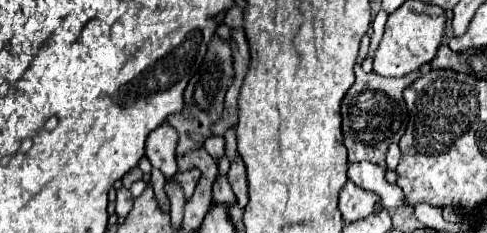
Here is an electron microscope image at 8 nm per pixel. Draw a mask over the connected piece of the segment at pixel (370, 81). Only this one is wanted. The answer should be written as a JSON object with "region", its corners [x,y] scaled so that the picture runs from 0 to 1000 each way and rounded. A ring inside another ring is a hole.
{"region":[[[733,262],[729,356],[704,416],[704,605],[721,700],[762,691],[774,708],[778,691],[791,682],[795,631],[803,614],[819,614],[819,597],[832,571],[836,502],[840,502],[840,485],[832,476],[836,451],[828,425],[828,382],[840,373],[856,330],[864,330],[864,305],[852,305],[823,339],[778,330],[766,305],[749,322],[749,305]]]}

